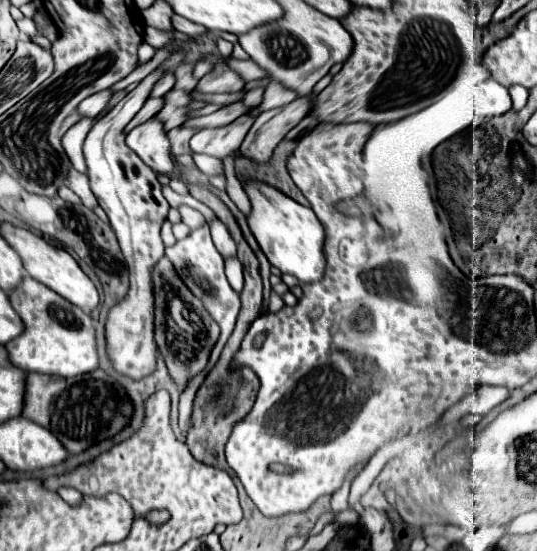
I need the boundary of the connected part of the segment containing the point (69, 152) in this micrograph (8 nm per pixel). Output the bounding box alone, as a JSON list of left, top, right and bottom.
[61,117,93,173]

